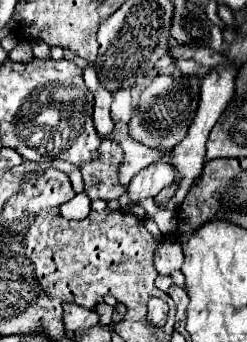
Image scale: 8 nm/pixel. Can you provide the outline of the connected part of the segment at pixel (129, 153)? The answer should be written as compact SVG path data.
M111 114L115 122L115 130L111 133L111 138L115 140L124 151L123 164L119 169L119 181L123 186L128 186L131 178L152 163L162 160L160 149L151 149L139 142L132 140L128 136L128 128Z

